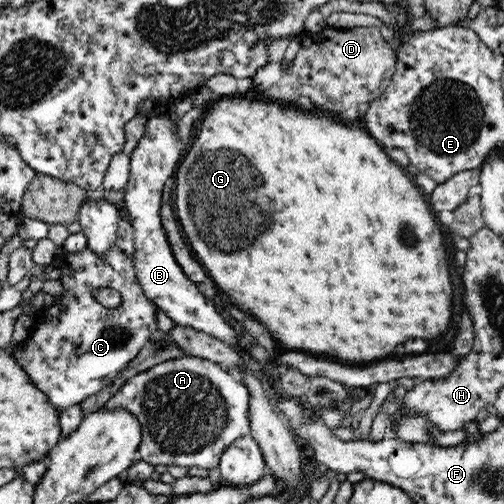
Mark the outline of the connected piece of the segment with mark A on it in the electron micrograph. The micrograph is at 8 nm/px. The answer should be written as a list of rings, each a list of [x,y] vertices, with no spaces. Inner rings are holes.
[[[188,354],[160,362],[127,380],[110,400],[106,409],[126,409],[134,414],[142,428],[142,442],[138,446],[140,461],[152,465],[200,466],[212,470],[220,464],[220,456],[234,440],[250,435],[250,391],[218,364]]]

